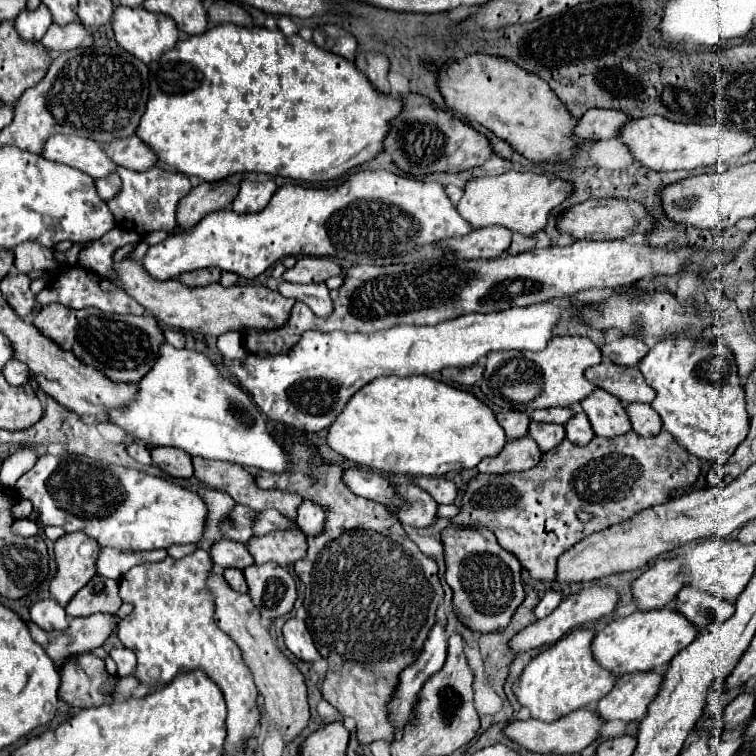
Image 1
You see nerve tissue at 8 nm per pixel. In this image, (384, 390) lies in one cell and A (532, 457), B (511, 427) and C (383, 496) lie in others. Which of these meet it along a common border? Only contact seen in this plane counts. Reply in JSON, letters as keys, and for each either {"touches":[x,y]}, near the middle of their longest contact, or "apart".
{"A":{"touches":[491,456]},"B":{"touches":[500,425]},"C":{"touches":[368,469]}}

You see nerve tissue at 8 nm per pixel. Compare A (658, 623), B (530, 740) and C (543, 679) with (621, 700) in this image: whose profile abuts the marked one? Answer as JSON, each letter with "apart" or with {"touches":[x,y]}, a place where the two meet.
{"A":{"touches":[639,672]},"B":{"touches":[596,715]},"C":{"touches":[606,694]}}

